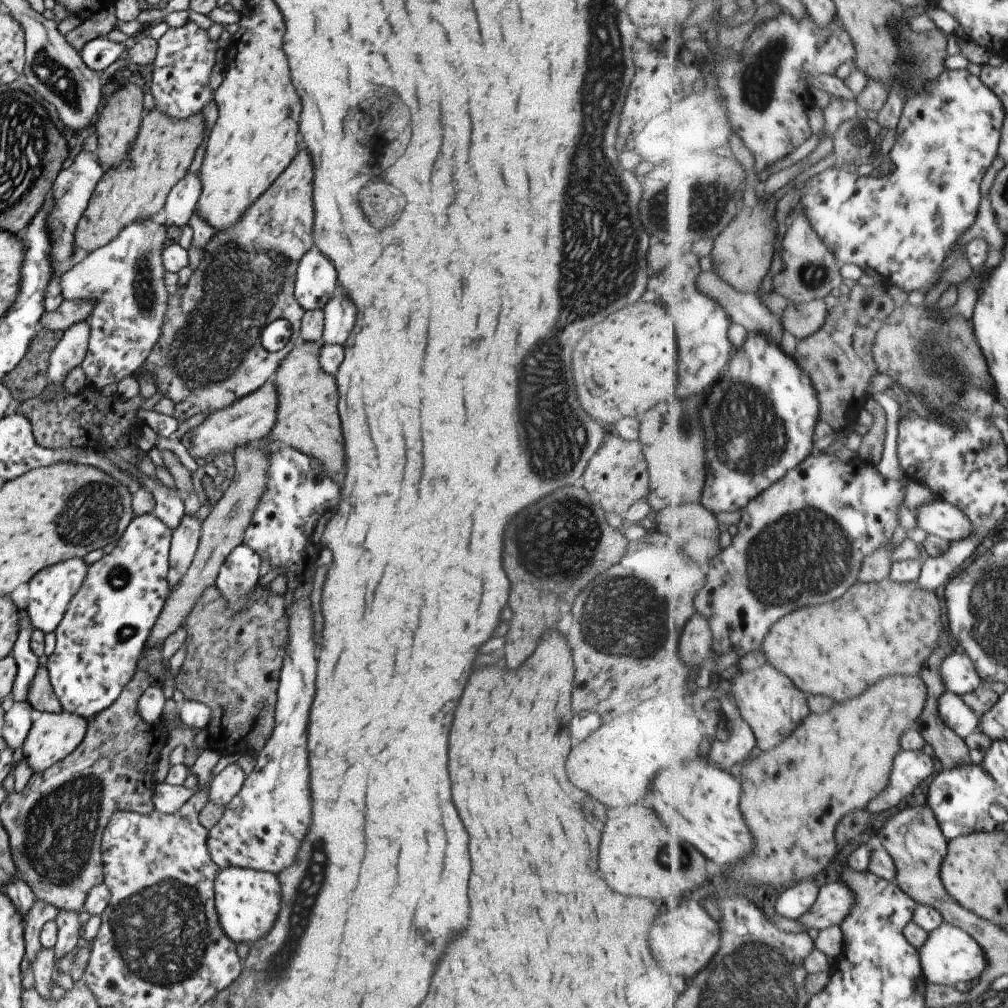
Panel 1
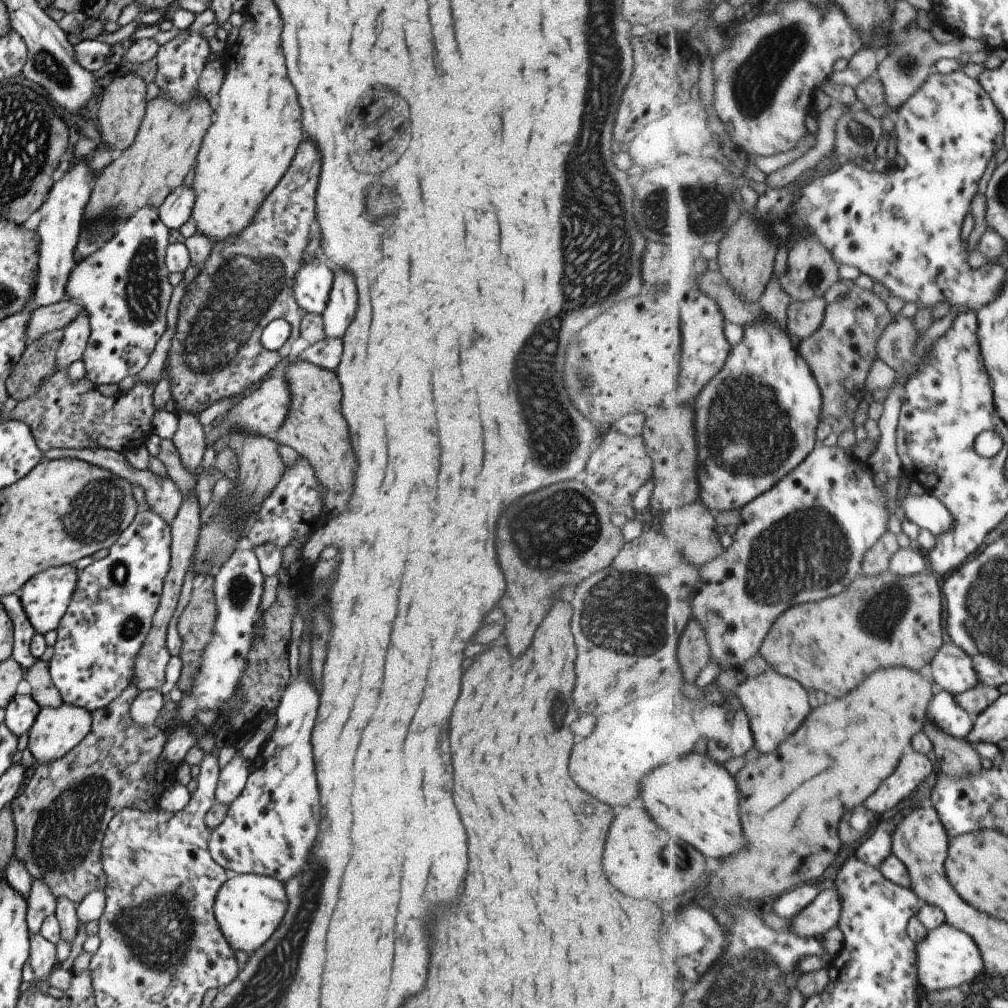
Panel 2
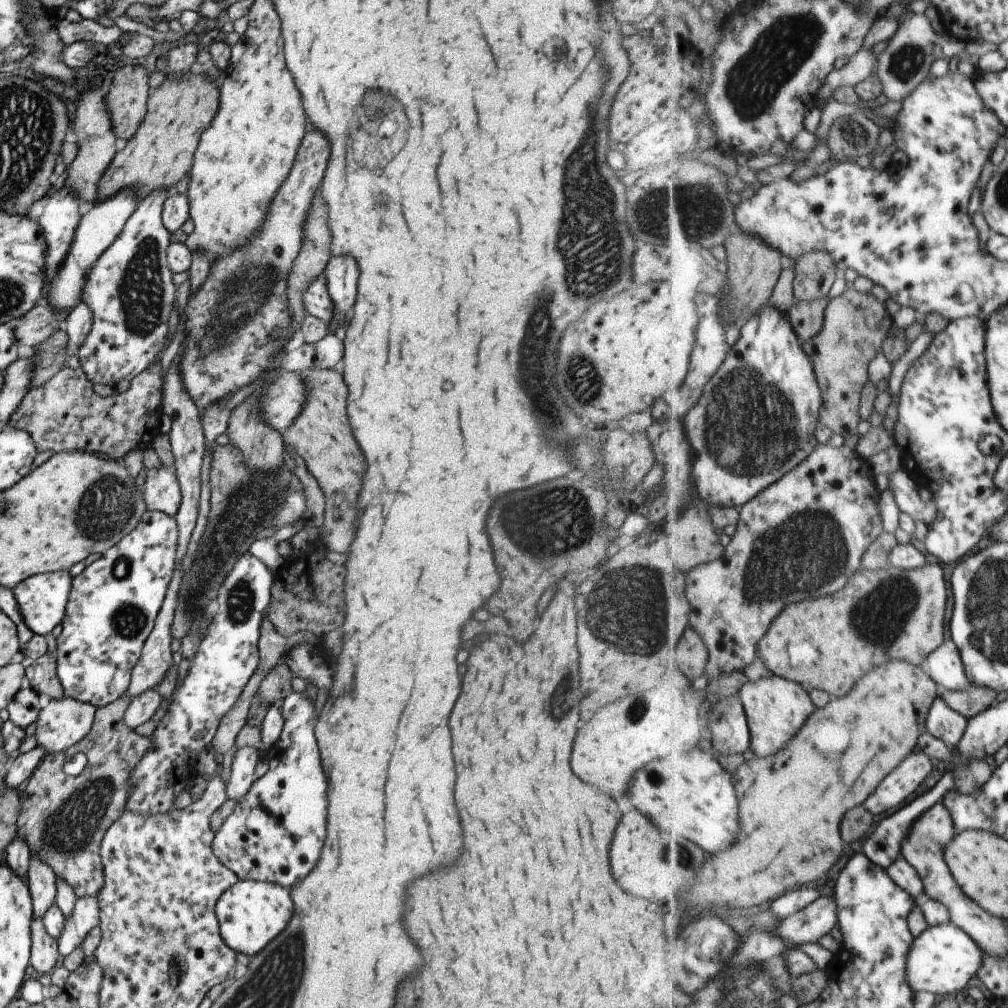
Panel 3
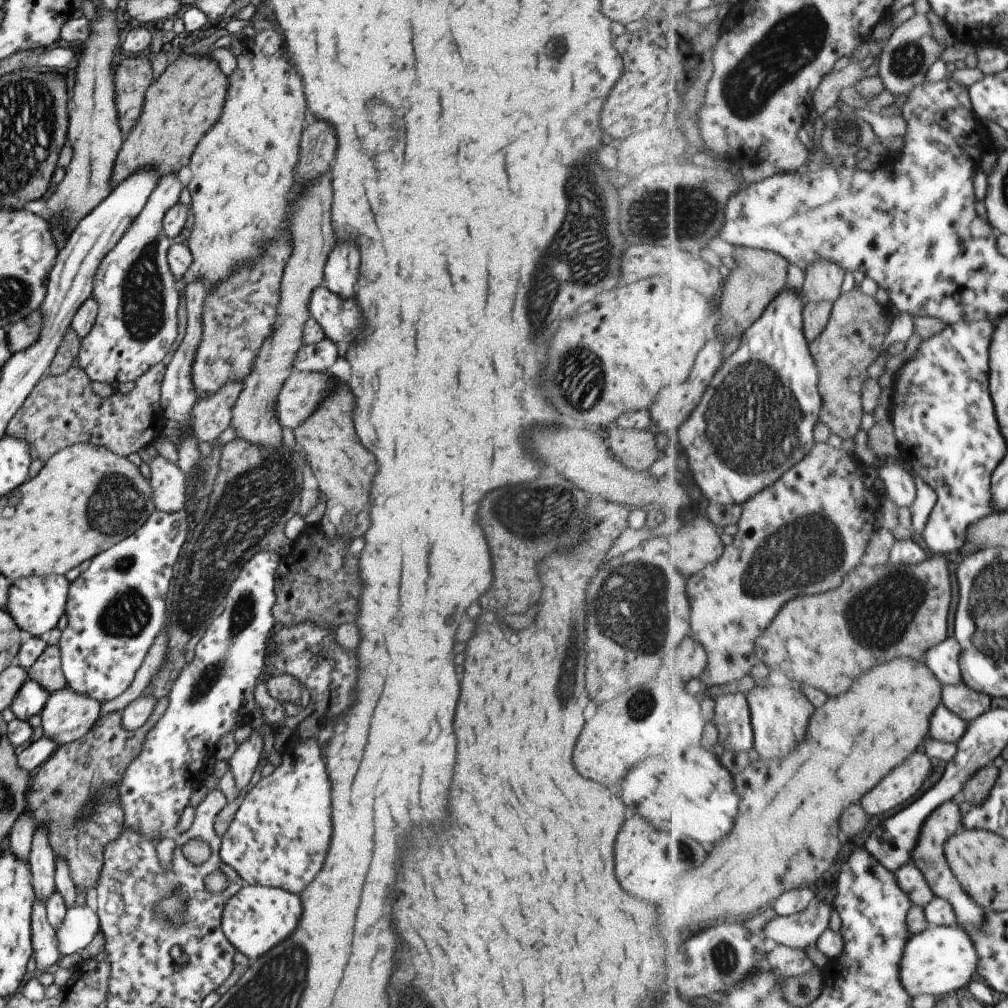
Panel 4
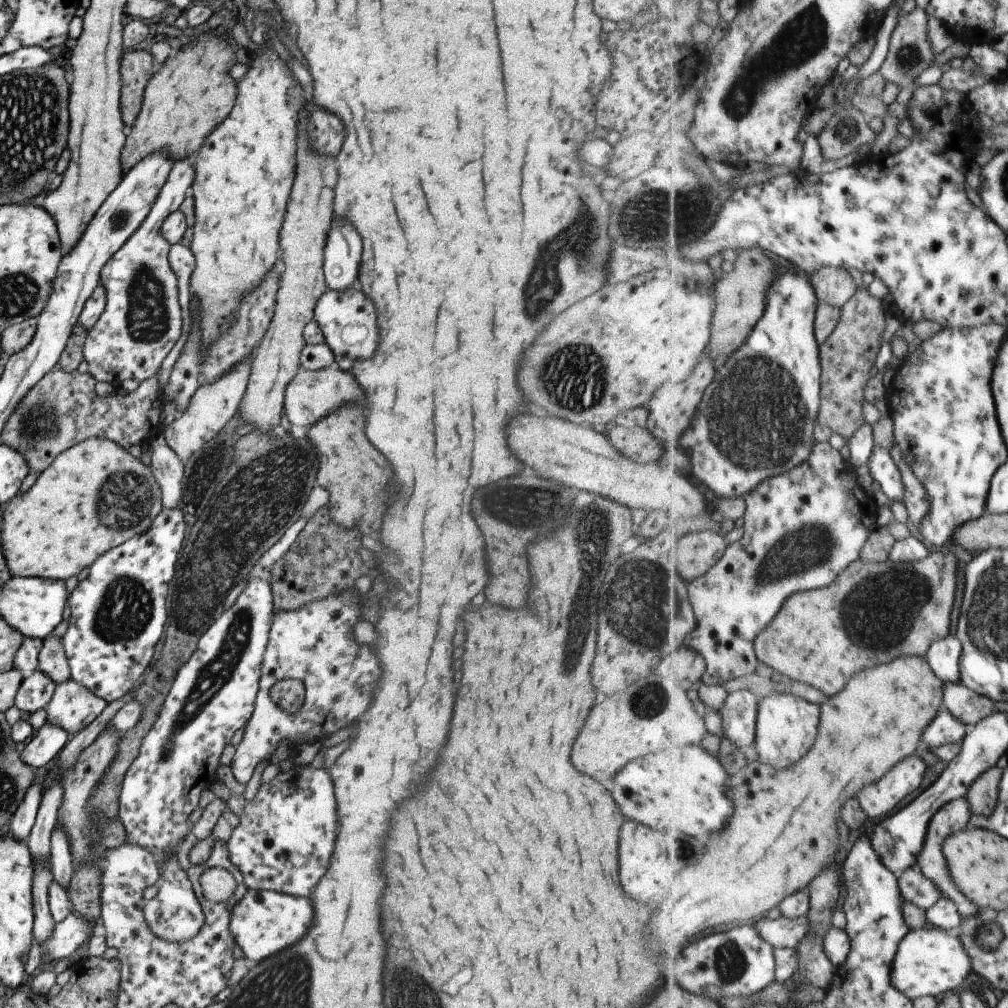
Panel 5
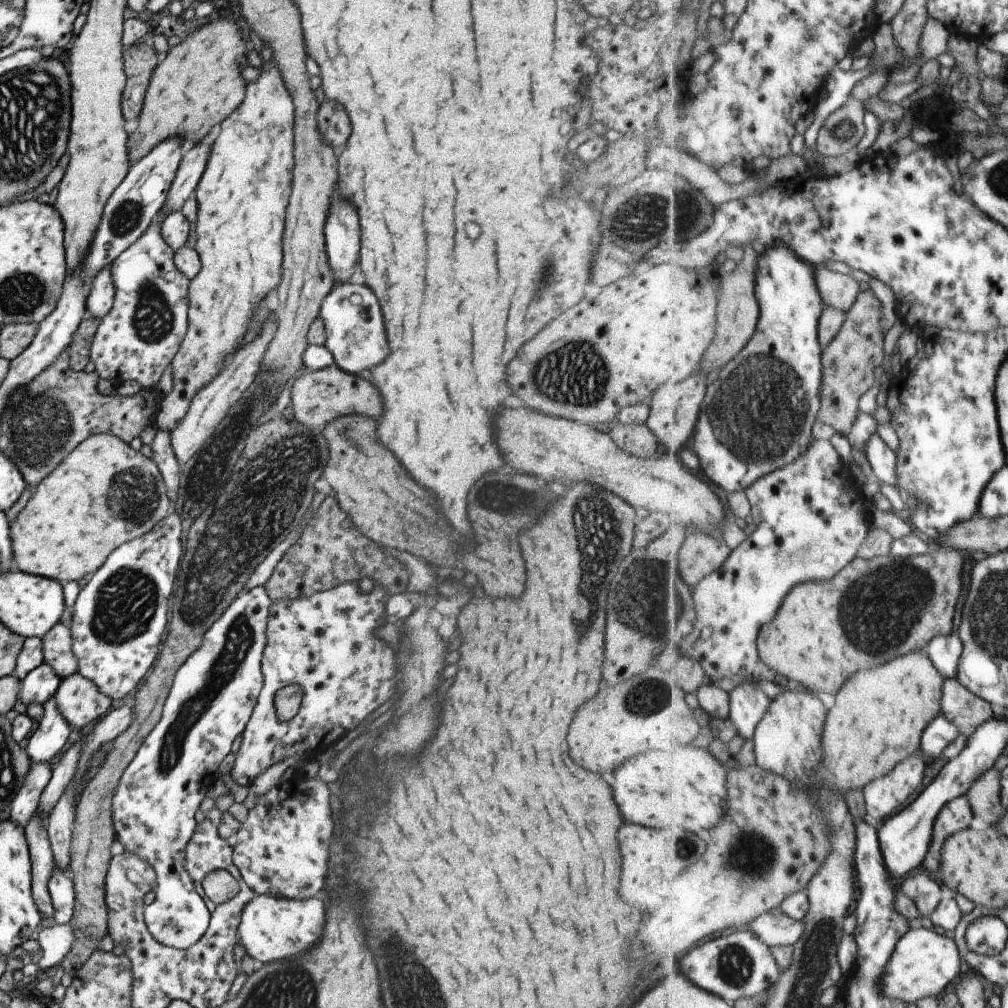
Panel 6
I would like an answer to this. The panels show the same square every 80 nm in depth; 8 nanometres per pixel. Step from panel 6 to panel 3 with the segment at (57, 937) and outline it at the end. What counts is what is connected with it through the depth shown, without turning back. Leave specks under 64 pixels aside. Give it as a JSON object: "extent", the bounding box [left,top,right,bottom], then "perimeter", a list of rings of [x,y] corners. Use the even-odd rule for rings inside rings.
{"extent":[57,896,100,958],"perimeter":[[[96,896],[77,899],[72,914],[65,919],[65,925],[57,938],[59,956],[64,958],[74,952],[92,928],[99,925],[100,907]]]}

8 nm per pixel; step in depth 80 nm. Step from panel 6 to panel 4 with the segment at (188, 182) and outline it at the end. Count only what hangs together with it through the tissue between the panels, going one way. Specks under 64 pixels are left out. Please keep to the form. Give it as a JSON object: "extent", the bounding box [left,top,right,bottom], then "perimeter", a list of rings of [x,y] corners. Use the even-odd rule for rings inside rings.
{"extent":[78,173,182,386],"perimeter":[[[176,173],[160,178],[142,212],[133,220],[118,244],[102,259],[95,274],[93,293],[99,311],[91,331],[81,340],[78,362],[92,381],[117,386],[120,382],[136,382],[147,370],[162,363],[178,336],[179,292],[167,261],[170,239],[163,231],[164,215],[178,203],[182,182]]]}

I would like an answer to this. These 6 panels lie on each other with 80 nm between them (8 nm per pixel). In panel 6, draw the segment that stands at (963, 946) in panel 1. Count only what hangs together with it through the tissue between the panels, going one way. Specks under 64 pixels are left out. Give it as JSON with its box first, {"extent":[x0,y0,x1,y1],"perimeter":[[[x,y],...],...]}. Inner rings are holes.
{"extent":[881,926,964,1004],"perimeter":[[[916,926],[900,940],[881,986],[889,997],[910,1004],[928,996],[940,998],[948,990],[954,989],[963,978],[964,961],[963,952],[955,938],[948,938],[932,928]]]}

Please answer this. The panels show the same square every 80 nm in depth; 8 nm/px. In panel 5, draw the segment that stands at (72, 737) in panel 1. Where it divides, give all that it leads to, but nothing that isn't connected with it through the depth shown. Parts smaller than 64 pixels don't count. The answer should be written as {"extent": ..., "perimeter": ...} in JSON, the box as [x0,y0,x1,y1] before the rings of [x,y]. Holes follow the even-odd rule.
{"extent":[45,678,107,737],"perimeter":[[[70,678],[55,688],[45,709],[47,721],[61,726],[72,737],[96,720],[107,706],[103,698]]]}

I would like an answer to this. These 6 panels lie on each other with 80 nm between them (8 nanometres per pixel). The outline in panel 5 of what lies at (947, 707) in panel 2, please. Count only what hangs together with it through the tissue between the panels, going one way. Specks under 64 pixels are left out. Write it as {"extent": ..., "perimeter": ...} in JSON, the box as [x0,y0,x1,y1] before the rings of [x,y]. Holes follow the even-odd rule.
{"extent":[923,709,971,750],"perimeter":[[[944,709],[927,728],[923,740],[929,750],[937,749],[949,744],[962,743],[970,730],[971,727],[958,720],[952,711]]]}

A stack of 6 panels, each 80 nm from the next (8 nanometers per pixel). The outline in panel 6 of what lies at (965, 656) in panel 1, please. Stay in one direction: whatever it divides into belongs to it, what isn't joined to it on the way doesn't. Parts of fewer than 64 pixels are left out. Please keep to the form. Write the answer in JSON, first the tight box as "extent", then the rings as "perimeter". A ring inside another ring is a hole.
{"extent":[928,629,965,679],"perimeter":[[[960,629],[956,632],[937,636],[928,648],[934,664],[948,679],[959,675],[960,663],[965,651],[965,641]]]}

